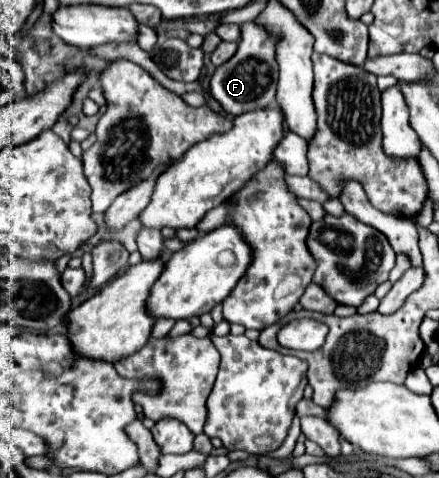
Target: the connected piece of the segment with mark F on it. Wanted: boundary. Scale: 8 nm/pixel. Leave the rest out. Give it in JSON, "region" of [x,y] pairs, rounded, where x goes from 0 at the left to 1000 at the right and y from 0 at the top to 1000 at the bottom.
{"region":[[[581,48],[549,52],[549,86],[540,111],[490,144],[481,161],[481,199],[508,220],[526,241],[549,241],[576,228],[626,220],[626,182],[631,182],[631,132],[626,132],[626,82]]]}

